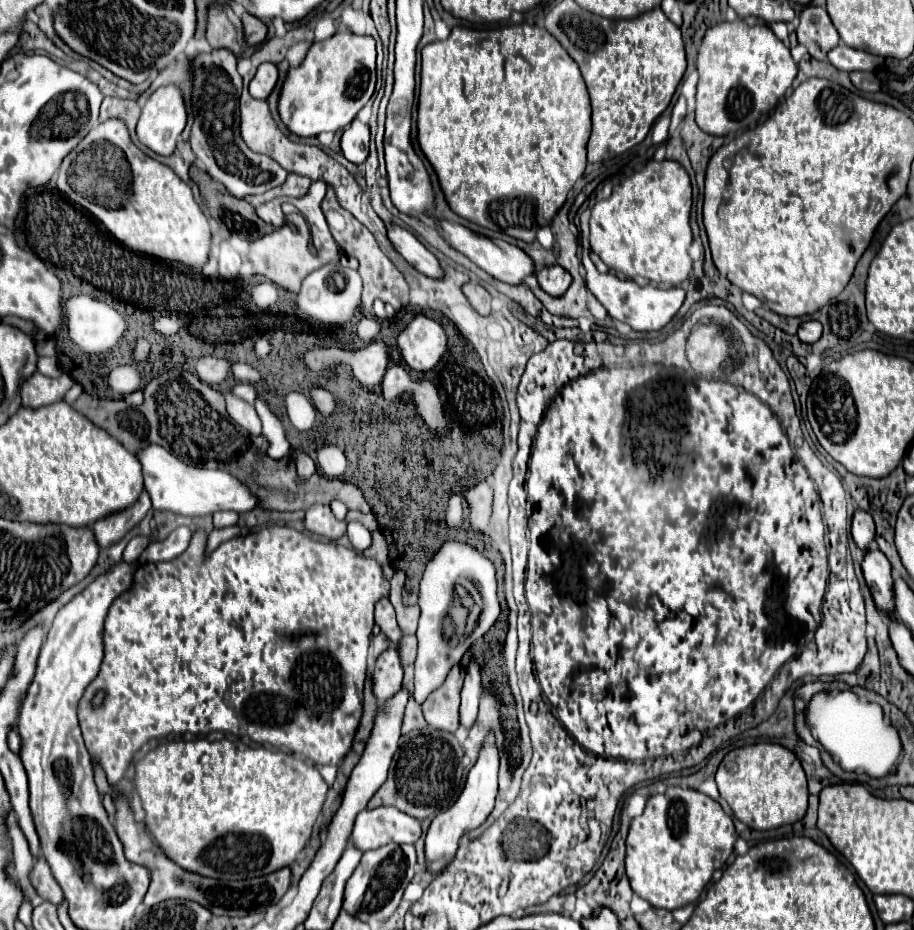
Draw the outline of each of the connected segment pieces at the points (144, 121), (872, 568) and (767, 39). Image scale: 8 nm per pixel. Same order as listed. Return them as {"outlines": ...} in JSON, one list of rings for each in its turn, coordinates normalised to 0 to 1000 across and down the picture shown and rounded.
{"outlines":[[[[193,92],[173,95],[155,114],[149,144],[155,157],[175,168],[186,168],[204,135],[204,114]]],[[[950,591],[943,604],[943,615],[956,641],[958,654],[972,662],[978,662],[978,622],[972,600],[963,591]]],[[[814,22],[803,24],[788,24],[772,32],[768,47],[761,60],[761,75],[764,75],[764,92],[761,92],[761,133],[766,140],[779,146],[794,146],[796,142],[818,140],[823,138],[834,123],[842,120],[851,105],[867,92],[867,86],[873,77],[864,54],[847,39],[847,34],[838,26],[818,28]]]]}

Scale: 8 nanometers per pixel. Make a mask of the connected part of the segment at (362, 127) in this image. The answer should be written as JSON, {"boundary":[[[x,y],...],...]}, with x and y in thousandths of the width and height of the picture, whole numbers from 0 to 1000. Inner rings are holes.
{"boundary":[[[387,129],[374,144],[374,166],[385,176],[396,176],[403,170],[403,135],[394,129]]]}

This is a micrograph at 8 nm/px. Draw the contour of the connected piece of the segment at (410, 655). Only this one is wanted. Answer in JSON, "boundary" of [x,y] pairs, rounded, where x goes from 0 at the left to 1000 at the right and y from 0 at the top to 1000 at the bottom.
{"boundary":[[[443,683],[440,686],[437,697],[437,705],[440,717],[452,714],[456,704],[457,689],[455,683]]]}

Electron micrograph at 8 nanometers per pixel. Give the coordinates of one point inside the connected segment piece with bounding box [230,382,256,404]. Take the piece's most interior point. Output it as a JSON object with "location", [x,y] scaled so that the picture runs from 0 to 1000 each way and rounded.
{"location":[269,420]}

